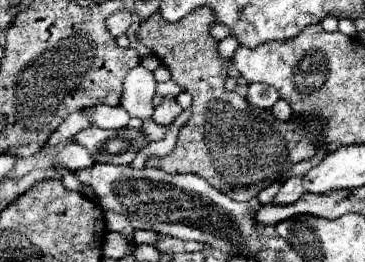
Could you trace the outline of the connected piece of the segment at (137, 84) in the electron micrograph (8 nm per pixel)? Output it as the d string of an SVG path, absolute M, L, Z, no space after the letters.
M137 65L131 69L125 77L125 87L123 87L123 97L121 97L121 107L127 109L131 117L139 119L149 119L153 115L153 95L155 95L155 77L151 71L143 69Z

